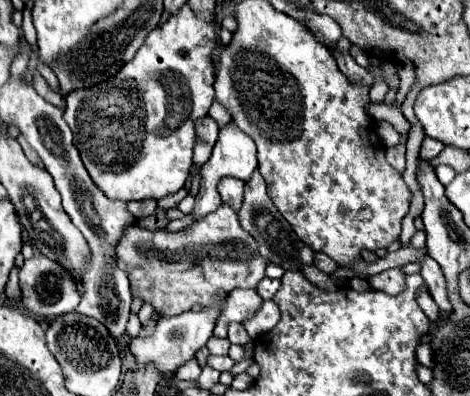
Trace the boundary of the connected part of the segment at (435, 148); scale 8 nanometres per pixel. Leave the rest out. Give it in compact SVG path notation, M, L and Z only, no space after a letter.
M425 136L421 148L420 156L424 159L433 159L444 149L444 144L439 140L434 140L429 136Z

